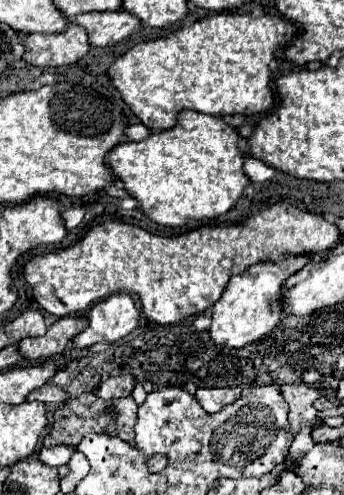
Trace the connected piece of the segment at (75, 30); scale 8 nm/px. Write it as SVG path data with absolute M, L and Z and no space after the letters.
M68 22L62 32L56 32L56 34L24 34L20 40L24 42L24 48L26 48L22 60L30 66L70 66L70 64L78 62L82 56L86 56L88 48L90 48L86 30L74 22Z

